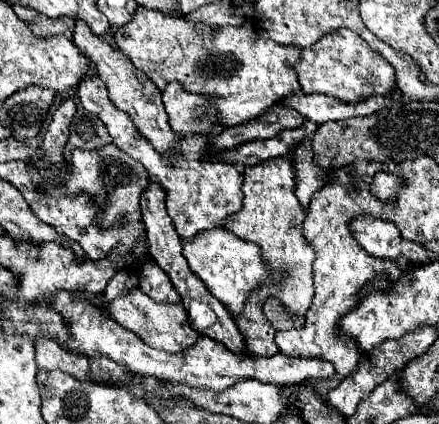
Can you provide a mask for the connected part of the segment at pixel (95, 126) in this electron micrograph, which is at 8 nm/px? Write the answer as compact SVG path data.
M79 109L71 123L67 157L71 157L73 149L101 149L109 143L113 141L111 135L107 135L107 129L103 129L103 123L97 117L91 117L89 113L83 113L83 109Z

